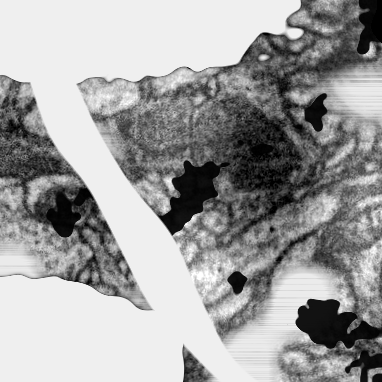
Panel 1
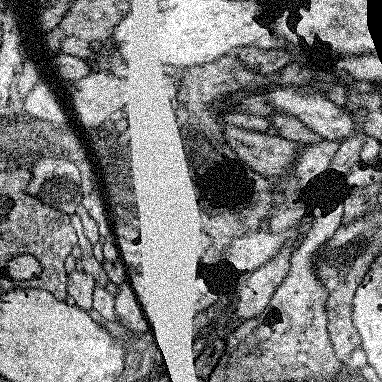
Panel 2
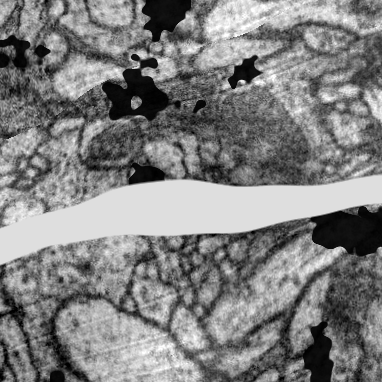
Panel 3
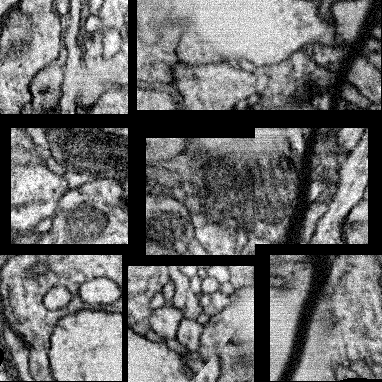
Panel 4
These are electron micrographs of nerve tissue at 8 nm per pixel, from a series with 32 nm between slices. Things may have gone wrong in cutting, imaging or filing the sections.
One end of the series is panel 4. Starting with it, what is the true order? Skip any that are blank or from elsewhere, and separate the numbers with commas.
4, 2, 1, 3

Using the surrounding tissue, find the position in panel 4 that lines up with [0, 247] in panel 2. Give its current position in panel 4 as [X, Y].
[73, 270]

